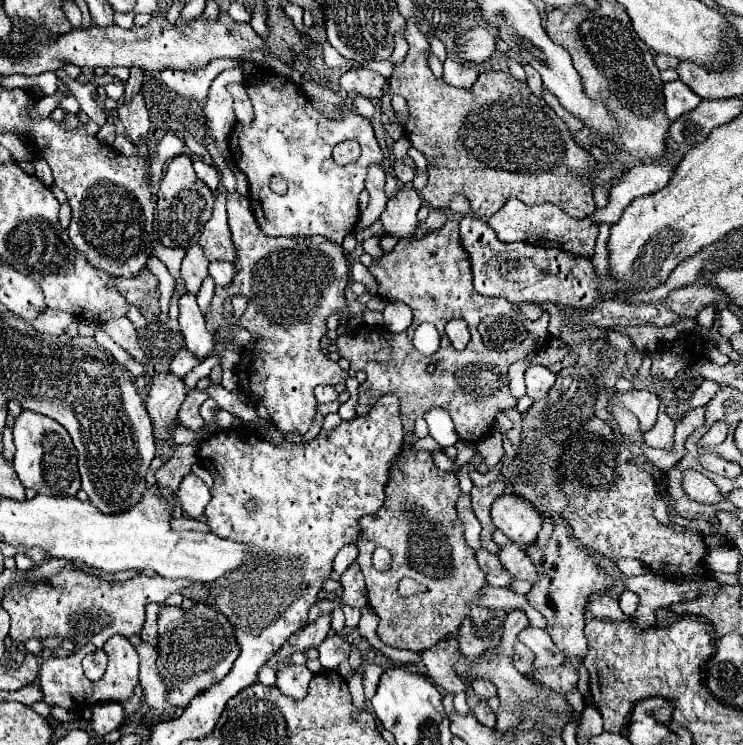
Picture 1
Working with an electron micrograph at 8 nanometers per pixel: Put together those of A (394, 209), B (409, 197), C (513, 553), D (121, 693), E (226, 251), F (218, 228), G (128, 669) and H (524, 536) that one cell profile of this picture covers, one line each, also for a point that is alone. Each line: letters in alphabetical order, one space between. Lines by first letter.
A B
C
D G
E F
H

